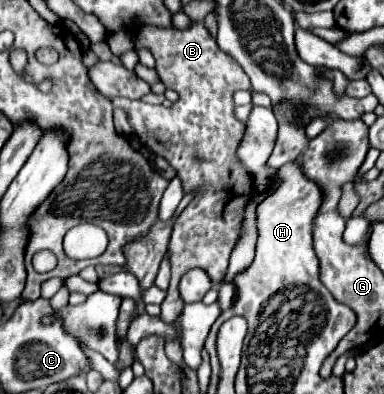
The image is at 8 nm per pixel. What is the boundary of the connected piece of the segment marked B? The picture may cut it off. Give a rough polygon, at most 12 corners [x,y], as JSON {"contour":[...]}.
{"contour":[[202,22],[138,28],[170,108],[116,98],[194,194],[174,224],[164,322],[178,282],[218,284],[252,196],[232,94],[246,72]]}

